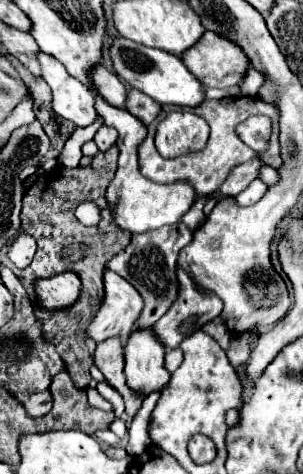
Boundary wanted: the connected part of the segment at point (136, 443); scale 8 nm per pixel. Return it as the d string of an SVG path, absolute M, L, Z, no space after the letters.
M152 392L150 396L144 398L142 408L136 412L130 430L128 430L128 444L126 444L126 452L130 458L140 456L148 446L150 446L150 438L148 438L148 422L150 422L150 410L152 406L156 406L156 398L158 392Z

